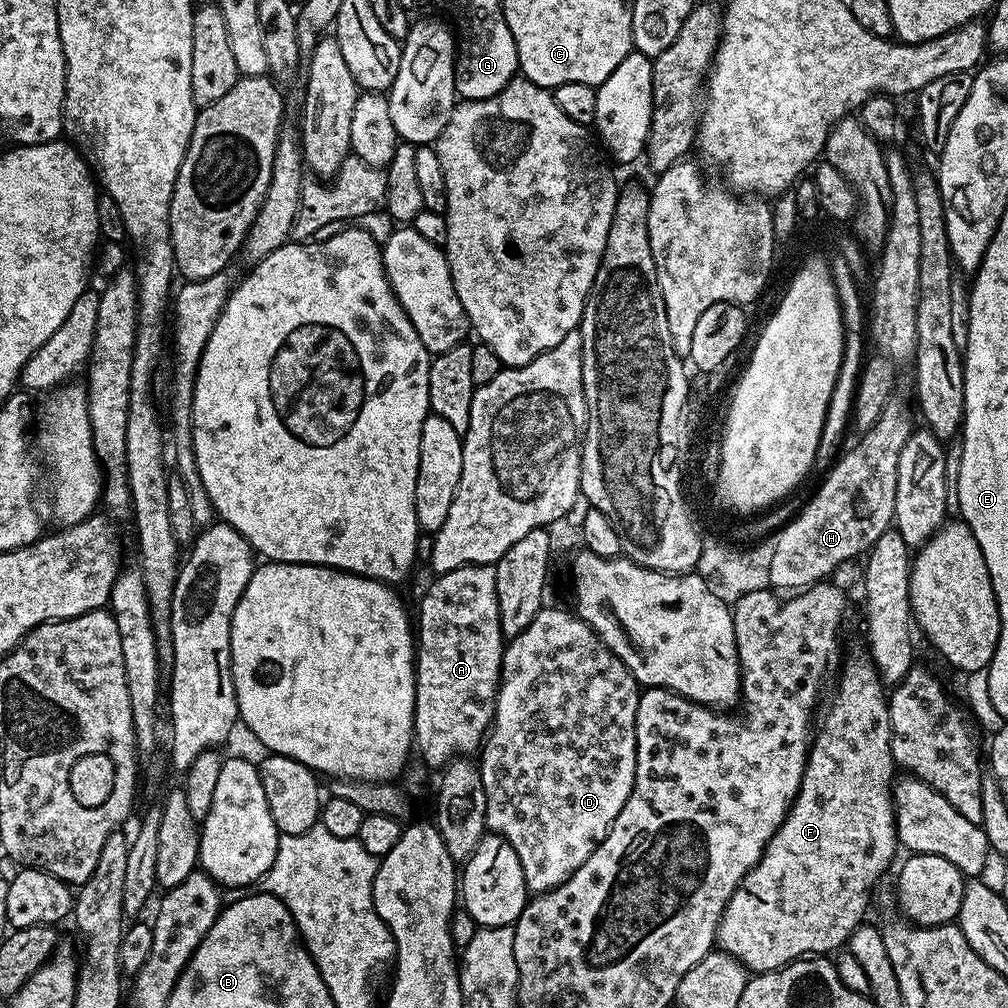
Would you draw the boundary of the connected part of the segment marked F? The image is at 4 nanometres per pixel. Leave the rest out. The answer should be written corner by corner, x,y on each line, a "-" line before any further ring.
867,655
852,656
847,660
848,657
839,669
839,672
841,671
840,681
836,684
836,693
832,696
832,705
825,710
824,721
821,724
819,721
818,724
818,735
811,741
808,750
808,763
804,765
802,782
796,799
792,801
792,806
788,809
782,826
770,838
770,842
756,867
750,869
746,874
746,878
742,878
742,882
734,890
734,894
722,914
720,925
716,931
716,944
719,951
733,956
737,962
744,965
752,974
772,972
776,968
785,968
793,960
820,958
825,954
832,954
843,949
847,945
852,931
860,924
865,923
867,916
864,915
867,914
868,903
872,900
872,891
875,890
876,883
883,878
884,871
891,866
892,859
896,856
898,841
896,839
894,777
897,775
898,769
892,763
892,727
890,726
890,710
888,709
886,687
883,681
880,680
875,665

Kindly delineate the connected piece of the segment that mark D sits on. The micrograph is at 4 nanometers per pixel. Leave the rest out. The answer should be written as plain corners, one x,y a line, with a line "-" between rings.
545,606
540,613
522,630
522,634
511,637
507,641
504,650
504,661
500,667
500,687
496,690
496,709
492,715
492,723
482,741
479,749
478,767
482,778
482,790
486,790
486,822
485,829
497,836
504,836
510,846
514,846
514,854
518,854
518,862
522,862
522,878
526,878
526,886
529,893
539,894
554,890
606,838
610,826
614,826
614,818
626,806
626,798
630,798
634,786
634,774
636,773
636,719
638,718
638,702
642,688
637,684
634,674
618,656
606,647
604,642
597,638
596,632
575,611
564,608
551,608

